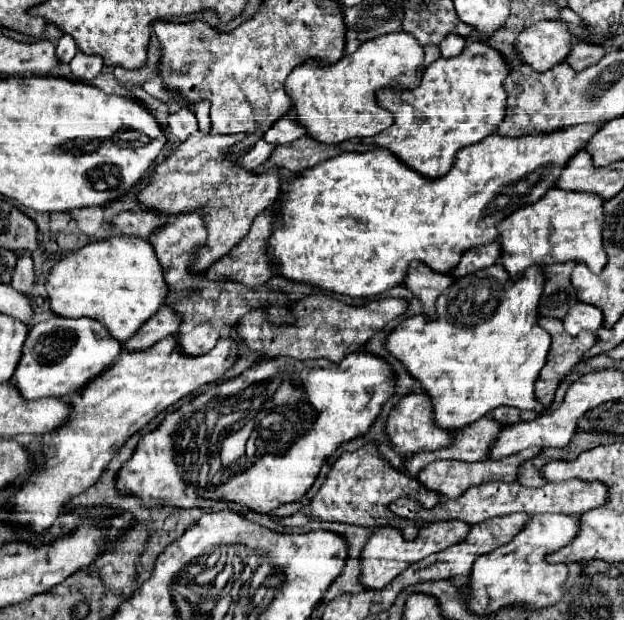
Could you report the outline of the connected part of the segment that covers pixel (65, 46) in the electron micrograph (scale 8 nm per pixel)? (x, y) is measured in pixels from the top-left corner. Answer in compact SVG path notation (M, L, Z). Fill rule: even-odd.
M64 34L64 36L58 40L58 44L56 44L56 52L58 52L58 58L62 58L62 62L68 64L68 62L74 58L74 54L78 52L78 46L76 46L74 38L70 38L68 34Z

